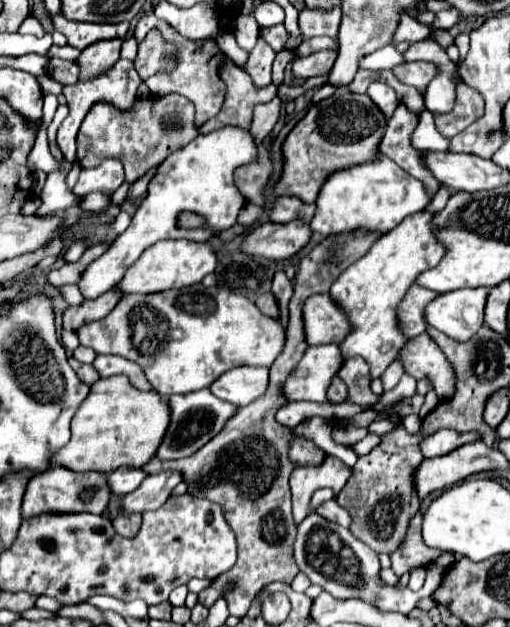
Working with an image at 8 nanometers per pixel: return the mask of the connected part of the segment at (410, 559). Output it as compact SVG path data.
M417 512L411 520L409 532L405 536L405 540L401 542L401 546L391 554L391 562L393 562L393 572L397 576L403 576L405 572L411 572L415 568L421 568L429 562L433 562L439 554L443 554L441 550L431 550L423 538L421 538L421 512Z

